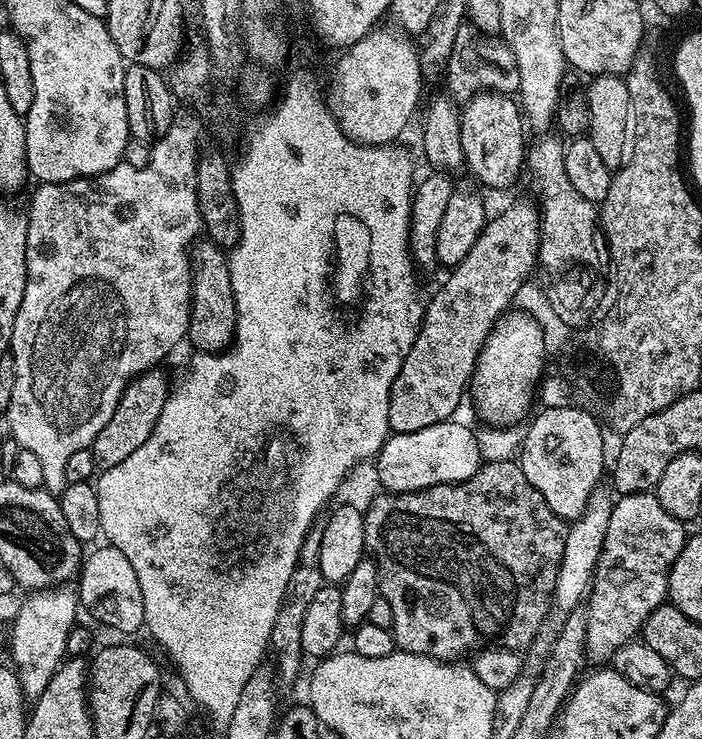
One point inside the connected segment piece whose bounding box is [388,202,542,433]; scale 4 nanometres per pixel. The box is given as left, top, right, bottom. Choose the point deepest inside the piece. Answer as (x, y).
(427, 388)

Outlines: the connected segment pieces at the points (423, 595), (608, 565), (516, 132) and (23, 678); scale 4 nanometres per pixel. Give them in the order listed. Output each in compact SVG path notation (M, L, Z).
M515 459L511 460L489 460L481 466L469 480L457 480L451 484L431 484L429 488L419 490L388 490L383 494L379 494L373 498L373 504L364 512L364 547L367 555L376 564L376 583L378 585L379 595L386 598L386 602L390 602L390 610L394 610L394 622L391 626L391 634L396 639L396 647L401 652L413 652L419 656L433 656L435 660L451 661L453 658L464 658L469 654L475 653L477 650L483 650L489 646L499 646L502 648L511 648L513 650L524 650L529 646L535 645L536 635L540 632L540 627L544 624L544 619L550 616L552 605L552 592L555 590L555 580L558 578L559 566L563 558L564 536L566 531L566 522L558 514L554 514L554 510L550 510L550 506L546 502L546 498L542 498L542 494L538 494L538 490L534 490L534 486L530 486L530 482L526 482L526 474L522 474L519 463Z
M644 491L638 493L630 493L628 495L621 495L619 499L613 503L612 513L610 514L609 525L605 530L605 542L601 548L601 554L597 558L595 573L591 579L591 585L586 595L586 611L588 617L584 623L584 650L587 659L604 660L600 662L611 661L612 655L643 629L646 618L654 611L659 604L665 603L668 600L668 572L672 568L673 562L678 558L678 554L682 550L686 539L685 525L680 519L674 516L673 513L668 513L662 506L662 502L651 491Z
M479 92L460 112L462 154L467 171L472 171L488 188L508 188L516 180L516 167L526 156L526 120L519 103L502 92Z
M64 586L55 590L36 590L31 593L29 600L21 599L14 623L12 625L12 660L15 665L15 672L20 677L20 690L29 701L36 701L46 690L52 675L56 673L66 656L66 638L70 630L77 627L76 608L78 609L78 596L75 591L67 592L69 589Z

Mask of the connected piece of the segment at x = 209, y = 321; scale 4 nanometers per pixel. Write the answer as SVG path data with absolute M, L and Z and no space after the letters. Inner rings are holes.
M200 238L190 249L190 259L192 261L192 309L188 323L187 343L192 343L197 353L225 351L236 338L236 295L225 249L211 238Z

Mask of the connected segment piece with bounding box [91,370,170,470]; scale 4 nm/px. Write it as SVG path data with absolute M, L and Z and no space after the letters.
M149 370L141 372L135 376L126 386L126 390L120 396L118 406L114 414L110 414L110 422L98 430L98 438L94 438L91 451L95 460L95 467L103 470L110 466L118 466L118 462L123 462L125 458L130 458L146 438L154 430L158 418L162 414L162 406L166 406L170 395L170 384L160 373L160 370Z

